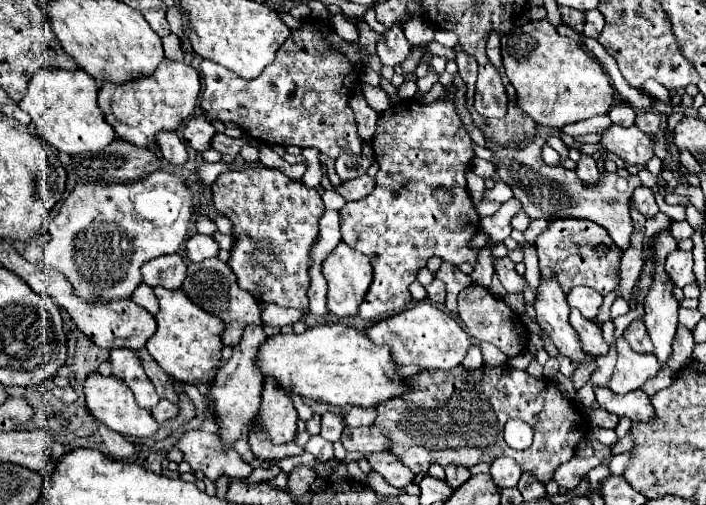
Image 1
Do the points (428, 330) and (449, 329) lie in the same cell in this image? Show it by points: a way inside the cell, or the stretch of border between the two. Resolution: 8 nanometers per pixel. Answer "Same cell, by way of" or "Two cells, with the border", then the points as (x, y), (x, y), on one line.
Same cell, by way of (440, 324)

